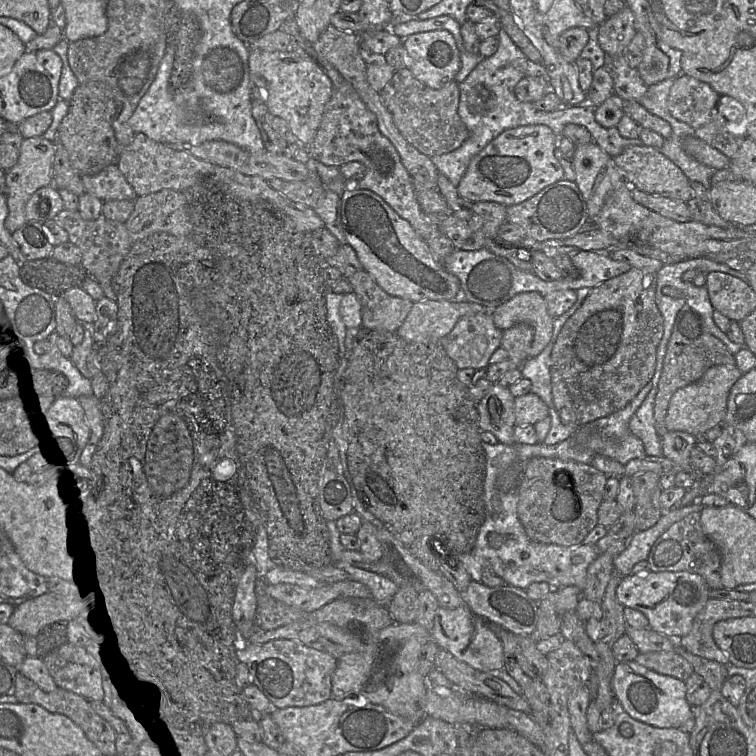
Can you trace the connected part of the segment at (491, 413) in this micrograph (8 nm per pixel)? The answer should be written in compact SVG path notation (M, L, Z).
M494 383L478 402L481 431L492 432L502 444L514 444L514 403L515 397L509 388Z

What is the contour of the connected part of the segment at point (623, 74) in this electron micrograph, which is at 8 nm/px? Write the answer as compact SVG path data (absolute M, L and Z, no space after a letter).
M606 55L605 67L613 79L614 94L625 102L640 102L649 87L640 77L638 69L630 67L624 55Z

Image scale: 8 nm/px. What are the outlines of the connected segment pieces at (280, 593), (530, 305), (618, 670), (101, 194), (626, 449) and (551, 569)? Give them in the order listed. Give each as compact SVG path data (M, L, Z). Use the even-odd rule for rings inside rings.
M293 584L268 585L268 594L289 606L311 613L342 597L331 584L320 588L306 588Z
M539 292L519 293L492 309L491 314L495 325L503 331L520 322L534 328L530 357L540 354L552 338L554 318L549 314L545 298Z
M635 660L617 663L613 677L616 704L635 720L659 728L680 728L694 716L694 709L686 699L685 682L650 670Z
M112 163L95 175L81 175L85 192L102 202L108 200L134 201L138 195L118 168Z
M652 381L648 382L622 410L584 425L584 427L595 427L602 436L606 437L605 448L600 453L622 465L632 459L647 456L643 442L630 431L629 421L651 389Z
M526 533L524 535L526 537L524 542L511 539L511 542L502 543L499 548L496 548L499 566L505 566L503 574L497 576L501 577L507 586L525 590L532 583L544 582L552 589L577 586L583 591L587 582L588 567L599 554L597 545L580 544L564 547L556 544L542 544L531 541Z

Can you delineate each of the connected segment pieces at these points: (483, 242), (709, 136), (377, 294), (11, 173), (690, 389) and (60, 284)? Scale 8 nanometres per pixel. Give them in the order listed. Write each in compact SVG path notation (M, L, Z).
M493 201L473 202L470 218L463 220L450 212L442 219L442 227L455 249L474 251L485 248L491 240L498 240L498 231L507 221L507 206Z
M680 74L673 84L667 100L671 115L691 126L696 137L723 153L730 160L748 137L745 109L736 99L717 94L708 84L689 75Z
M364 269L345 278L360 300L362 327L396 333L411 311L413 302L385 292Z
M43 136L25 138L22 140L19 157L16 164L6 171L5 196L7 199L8 215L5 227L13 233L26 222L26 203L39 188L52 184L52 165L56 152L55 142Z
M716 365L710 367L698 381L678 389L669 402L665 417L667 430L684 431L696 436L720 425L727 413L730 390L742 374L736 365Z
M52 257L26 261L19 268L19 274L27 286L53 296L81 287L82 282L90 276L81 265L62 263Z

